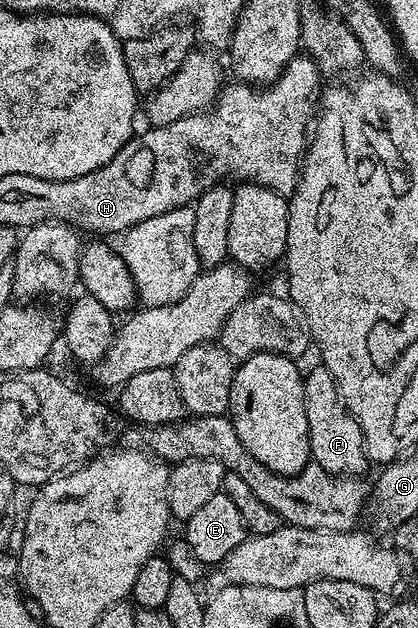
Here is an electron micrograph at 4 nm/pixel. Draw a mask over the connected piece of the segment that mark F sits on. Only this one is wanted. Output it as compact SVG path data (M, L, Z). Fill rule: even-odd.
M317 367L303 374L304 406L306 407L306 423L310 439L311 460L321 465L326 471L335 473L337 477L354 477L363 474L363 469L370 465L368 453L364 450L364 432L360 424L352 418L351 413L340 400L340 392L336 390L336 380L330 371Z

